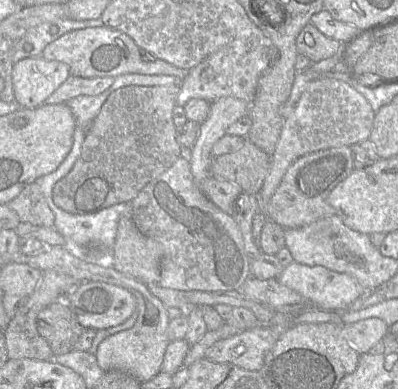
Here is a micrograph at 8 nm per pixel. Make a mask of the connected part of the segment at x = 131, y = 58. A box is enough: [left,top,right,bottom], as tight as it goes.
[41,26,189,80]

